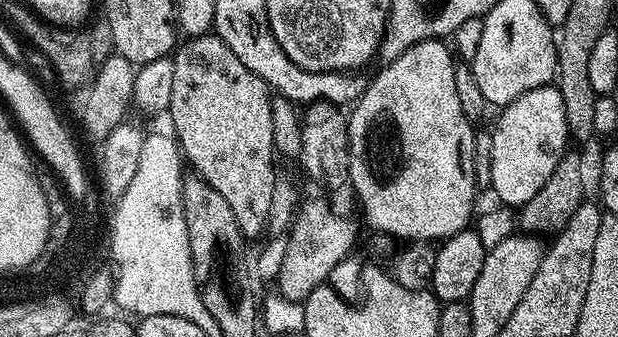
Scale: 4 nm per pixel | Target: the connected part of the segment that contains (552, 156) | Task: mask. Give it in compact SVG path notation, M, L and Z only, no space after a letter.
M548 86L529 90L521 94L512 104L506 105L491 132L493 138L493 178L490 191L500 196L502 203L507 206L522 206L549 182L549 174L557 170L557 162L568 151L569 137L565 122L565 102L561 102L558 87Z

